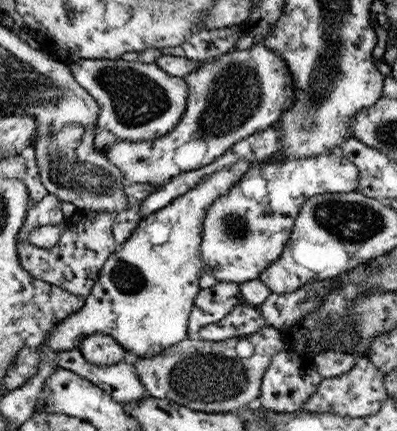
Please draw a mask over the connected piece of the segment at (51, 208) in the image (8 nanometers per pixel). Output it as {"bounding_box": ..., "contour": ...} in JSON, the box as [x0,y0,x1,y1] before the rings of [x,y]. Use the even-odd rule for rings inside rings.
{"bounding_box":[17,195,68,243],"contour":[[[47,195],[39,202],[35,202],[27,211],[27,217],[23,221],[23,227],[17,235],[18,243],[28,239],[31,230],[41,225],[59,225],[66,223],[68,219],[63,214],[63,203],[55,195]]]}

